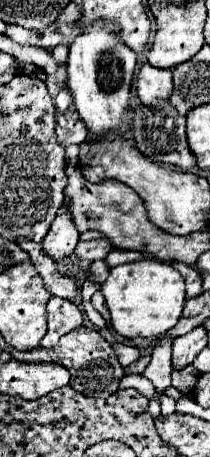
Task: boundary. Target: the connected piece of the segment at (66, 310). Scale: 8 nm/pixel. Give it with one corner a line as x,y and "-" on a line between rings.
50,298
48,302
48,332
42,338
40,346
52,348
56,346
58,338
68,334
70,330
82,326
82,312
76,304
66,298

